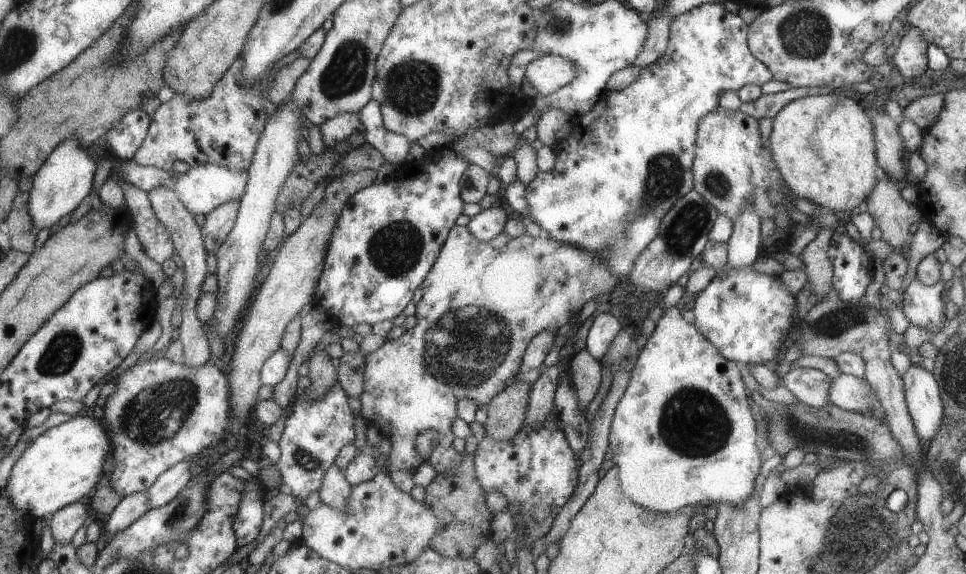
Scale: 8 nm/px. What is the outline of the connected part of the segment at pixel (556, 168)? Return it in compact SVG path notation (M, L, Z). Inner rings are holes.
M701 3L682 12L676 16L669 24L668 41L665 52L647 66L639 70L639 75L634 82L631 82L622 90L606 90L591 106L591 110L583 112L576 116L571 116L571 132L565 140L555 144L555 164L549 172L538 172L525 186L525 200L527 202L527 214L531 220L537 223L543 230L543 233L554 238L561 244L571 244L577 248L587 250L593 258L598 257L601 264L605 264L613 276L617 276L623 281L627 274L631 274L631 268L635 264L635 258L639 256L641 250L645 250L647 245L657 236L661 219L666 216L671 206L675 204L678 198L685 196L686 192L693 189L693 160L694 160L694 140L697 135L699 118L709 113L709 110L715 109L719 96L723 92L737 92L744 84L756 84L761 86L763 82L771 80L771 71L754 57L753 51L749 47L749 26L739 18L738 14L725 12L725 8L719 3Z

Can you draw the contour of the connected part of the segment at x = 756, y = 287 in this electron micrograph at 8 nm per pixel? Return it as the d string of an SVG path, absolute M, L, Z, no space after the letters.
M752 264L733 268L725 274L716 274L710 282L698 292L694 298L692 325L703 338L707 338L713 346L718 347L719 354L723 358L740 362L743 365L764 365L774 360L781 362L782 352L785 349L783 341L787 331L791 328L792 316L795 315L795 296L785 290L779 276L770 276L761 272L755 272Z

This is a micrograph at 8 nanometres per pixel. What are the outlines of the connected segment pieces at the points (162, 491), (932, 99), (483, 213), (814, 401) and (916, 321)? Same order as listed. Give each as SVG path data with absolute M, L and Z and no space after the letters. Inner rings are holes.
M183 459L158 476L154 484L146 490L149 509L163 506L189 482L190 465L188 459Z
M938 92L908 102L902 108L902 115L898 119L909 118L909 120L913 120L917 124L917 128L926 131L929 126L937 122L938 112L943 106L943 96L945 96L945 93Z
M503 203L491 205L472 216L466 227L477 240L488 241L502 232L503 225L507 222L510 214Z
M789 367L781 378L781 385L785 386L800 403L813 407L825 408L829 402L829 386L831 378L817 369L804 367Z
M917 278L913 279L902 293L901 310L909 324L925 328L929 332L941 330L949 320L943 314L945 300L941 295L943 286L939 282L924 285Z

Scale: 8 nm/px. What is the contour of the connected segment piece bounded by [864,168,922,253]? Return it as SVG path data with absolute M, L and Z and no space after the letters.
M877 168L877 176L875 188L864 202L864 209L881 231L880 239L889 244L895 253L902 252L910 235L909 226L922 215L917 206L901 198L901 185L889 178L887 172Z

